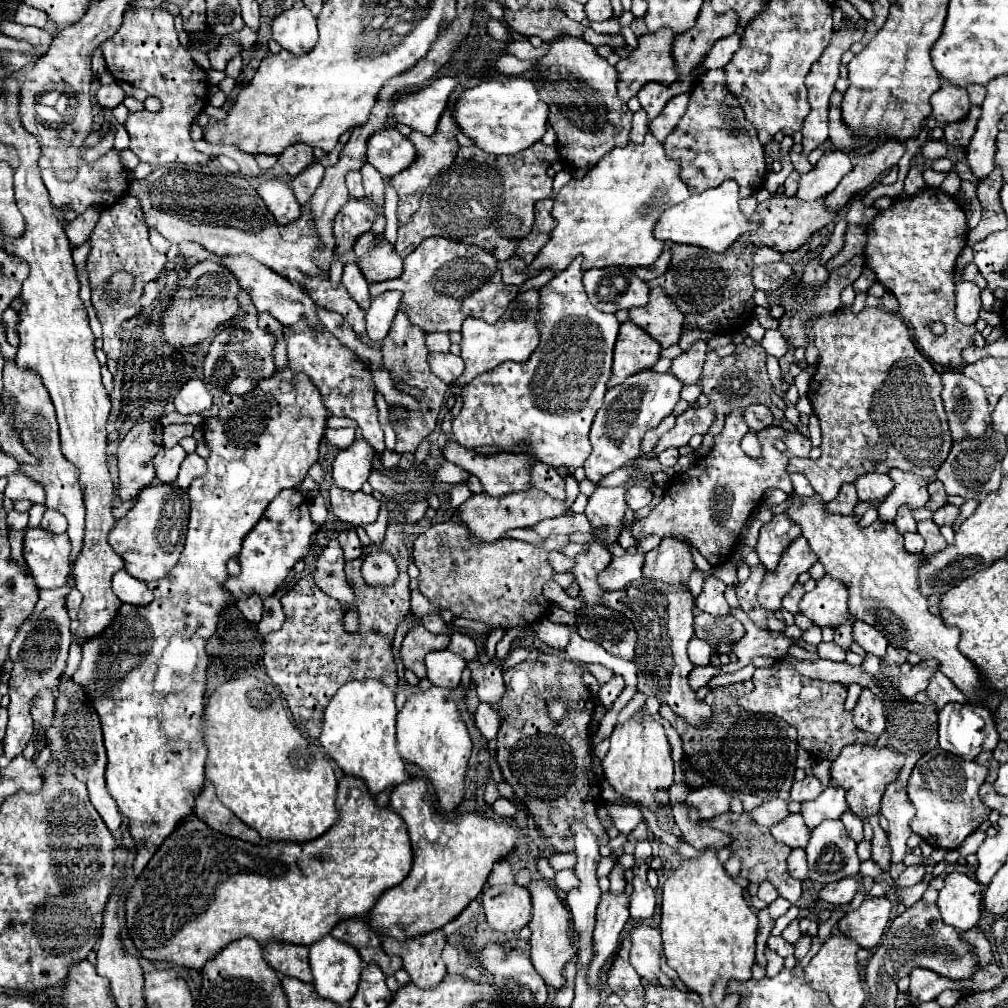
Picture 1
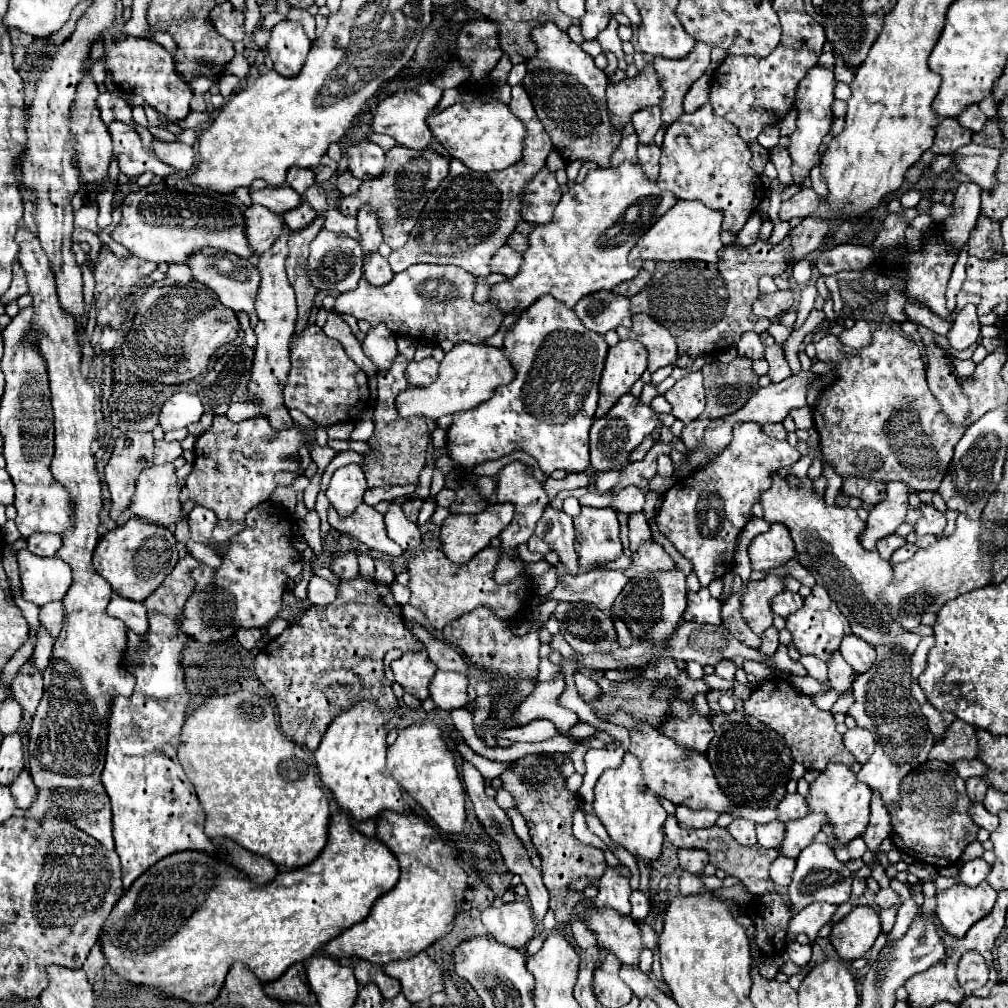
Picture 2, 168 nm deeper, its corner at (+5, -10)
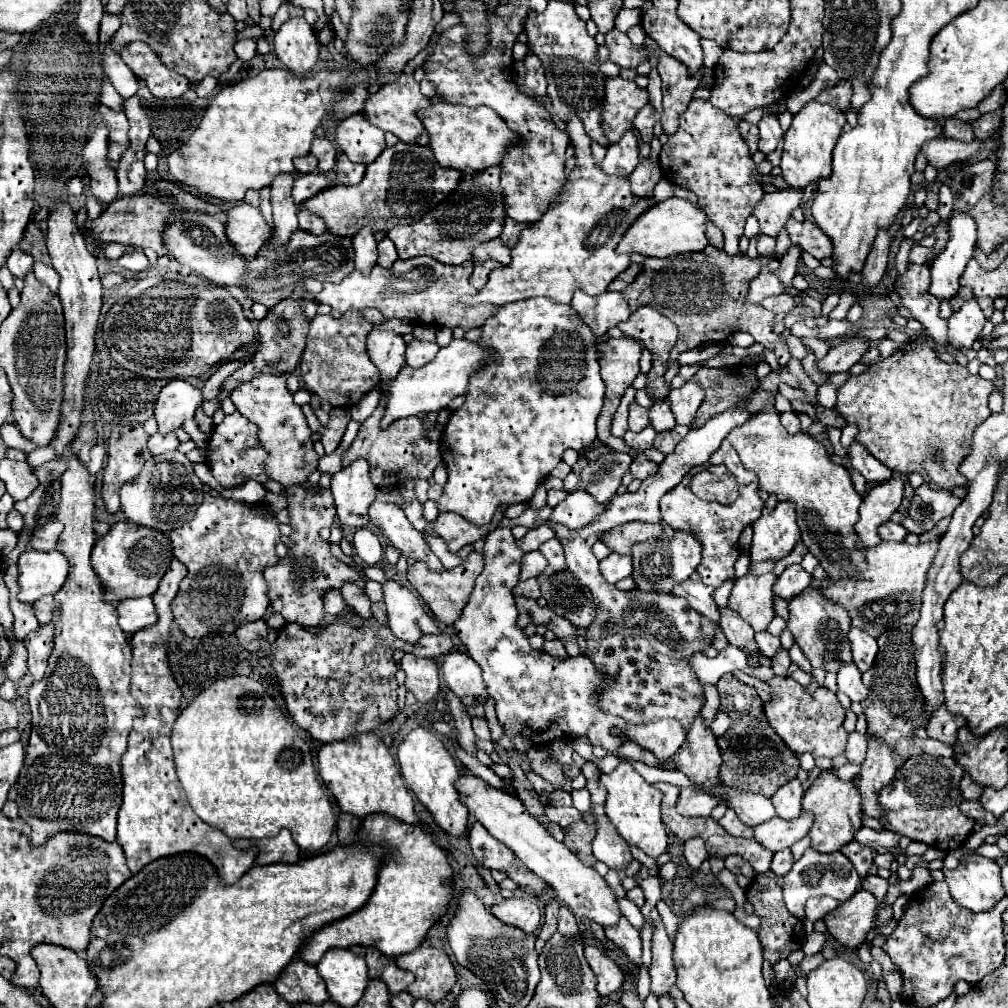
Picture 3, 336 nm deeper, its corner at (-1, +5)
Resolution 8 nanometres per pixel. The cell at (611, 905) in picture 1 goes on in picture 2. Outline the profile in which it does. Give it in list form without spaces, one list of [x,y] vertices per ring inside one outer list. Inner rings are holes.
[[[607,867],[603,877],[599,879],[599,895],[593,899],[593,907],[595,909],[609,907],[609,909],[615,909],[619,915],[629,915],[631,913],[629,895],[631,895],[629,881],[617,875],[613,867]]]

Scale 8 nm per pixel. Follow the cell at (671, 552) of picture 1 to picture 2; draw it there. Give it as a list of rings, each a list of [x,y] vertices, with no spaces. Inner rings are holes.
[[[655,541],[645,543],[637,553],[633,553],[631,559],[633,559],[633,565],[629,569],[625,569],[627,577],[635,577],[637,571],[639,573],[643,573],[643,571],[655,573],[655,571],[671,571],[675,567],[675,561]]]

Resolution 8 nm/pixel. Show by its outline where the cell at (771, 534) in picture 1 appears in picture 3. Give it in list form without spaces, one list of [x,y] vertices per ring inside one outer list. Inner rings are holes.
[[[779,502],[773,510],[763,508],[763,514],[753,524],[753,544],[749,550],[751,562],[781,560],[801,540],[797,512],[793,502]]]

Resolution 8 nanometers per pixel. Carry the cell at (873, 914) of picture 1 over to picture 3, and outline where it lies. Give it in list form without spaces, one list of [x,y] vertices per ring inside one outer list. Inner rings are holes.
[[[859,890],[847,902],[841,902],[833,912],[829,912],[823,922],[827,924],[827,934],[839,944],[855,950],[863,944],[867,932],[873,928],[877,916],[877,900],[871,892]]]

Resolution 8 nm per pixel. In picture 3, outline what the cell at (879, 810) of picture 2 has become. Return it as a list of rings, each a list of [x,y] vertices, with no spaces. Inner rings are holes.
[[[867,736],[867,758],[861,764],[861,780],[857,782],[861,794],[861,806],[867,816],[879,818],[883,808],[879,808],[877,796],[883,786],[887,786],[897,770],[897,762],[891,754],[891,748],[877,740],[875,736]]]

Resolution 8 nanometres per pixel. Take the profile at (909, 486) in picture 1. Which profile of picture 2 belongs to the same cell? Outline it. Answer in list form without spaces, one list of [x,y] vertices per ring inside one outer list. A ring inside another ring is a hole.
[[[901,481],[887,483],[887,497],[881,505],[869,511],[867,531],[861,533],[861,545],[865,549],[875,549],[875,543],[891,533],[905,521],[909,509],[909,487]]]

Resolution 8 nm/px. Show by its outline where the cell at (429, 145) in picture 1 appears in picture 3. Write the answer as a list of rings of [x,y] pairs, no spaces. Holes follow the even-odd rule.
[[[401,144],[387,148],[373,164],[367,166],[359,184],[339,184],[305,200],[301,208],[325,220],[325,230],[335,236],[355,236],[363,224],[373,222],[373,232],[389,232],[393,226],[411,224],[431,212],[443,198],[457,190],[463,174],[435,164],[429,146]]]

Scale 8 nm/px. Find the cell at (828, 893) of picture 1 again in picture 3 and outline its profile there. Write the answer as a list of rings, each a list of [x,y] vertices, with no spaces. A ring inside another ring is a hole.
[[[817,896],[817,898],[811,898],[807,900],[807,906],[805,906],[805,914],[811,922],[817,922],[819,918],[823,918],[827,912],[835,910],[839,906],[837,900],[831,900],[827,896]]]

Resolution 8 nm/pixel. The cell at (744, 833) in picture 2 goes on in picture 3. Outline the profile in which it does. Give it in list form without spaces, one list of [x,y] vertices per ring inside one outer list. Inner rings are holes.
[[[731,810],[725,812],[725,816],[719,820],[719,824],[725,828],[725,832],[729,836],[735,836],[735,838],[749,838],[751,836],[751,828],[743,826],[743,822]]]

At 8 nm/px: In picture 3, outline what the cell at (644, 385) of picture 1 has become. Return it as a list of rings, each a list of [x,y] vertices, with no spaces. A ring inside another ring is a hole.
[[[631,404],[629,408],[629,430],[631,432],[641,432],[643,428],[649,426],[649,416],[647,416],[647,408],[641,408],[639,404]]]

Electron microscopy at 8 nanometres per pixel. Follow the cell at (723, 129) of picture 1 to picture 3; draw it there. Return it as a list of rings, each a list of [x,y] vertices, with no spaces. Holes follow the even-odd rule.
[[[691,100],[687,112],[681,116],[679,130],[669,136],[669,142],[663,146],[659,164],[663,178],[697,194],[709,220],[725,236],[725,252],[729,256],[739,256],[739,238],[743,236],[745,220],[751,216],[751,204],[763,196],[763,190],[751,180],[751,174],[755,174],[755,162],[749,156],[747,144],[739,136],[737,120],[719,112],[711,102]]]

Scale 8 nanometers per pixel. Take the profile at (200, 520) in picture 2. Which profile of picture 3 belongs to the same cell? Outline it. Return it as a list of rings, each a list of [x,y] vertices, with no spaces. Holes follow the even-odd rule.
[[[205,494],[195,518],[171,532],[173,554],[189,570],[181,580],[171,610],[177,626],[189,638],[203,638],[215,632],[231,634],[241,624],[265,616],[269,600],[265,596],[263,570],[279,562],[275,554],[275,544],[281,540],[277,524],[277,518],[259,516],[237,500]]]

